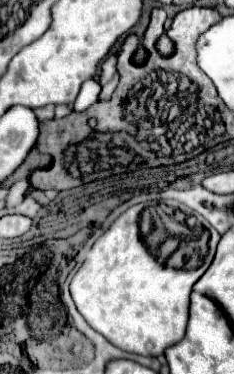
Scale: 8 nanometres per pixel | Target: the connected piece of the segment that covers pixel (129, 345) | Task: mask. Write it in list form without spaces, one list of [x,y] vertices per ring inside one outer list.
[[[144,203],[126,209],[92,245],[70,281],[70,295],[86,323],[110,343],[128,353],[158,357],[166,347],[184,337],[190,291],[212,263],[216,237],[210,237],[206,257],[202,257],[198,269],[170,269],[168,265],[154,261],[138,237],[138,217],[142,209]]]

